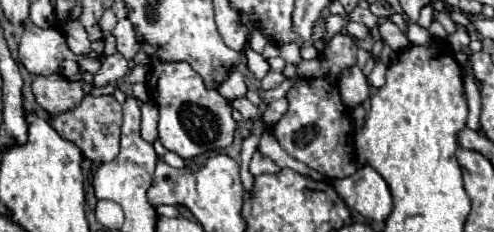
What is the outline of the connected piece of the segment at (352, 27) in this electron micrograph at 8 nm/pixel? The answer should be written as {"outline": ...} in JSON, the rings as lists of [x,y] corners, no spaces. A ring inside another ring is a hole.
{"outline":[[[348,21],[348,23],[346,23],[346,33],[348,33],[350,37],[354,37],[354,39],[366,39],[368,33],[370,33],[370,29],[368,29],[366,25],[362,25],[362,23]]]}

